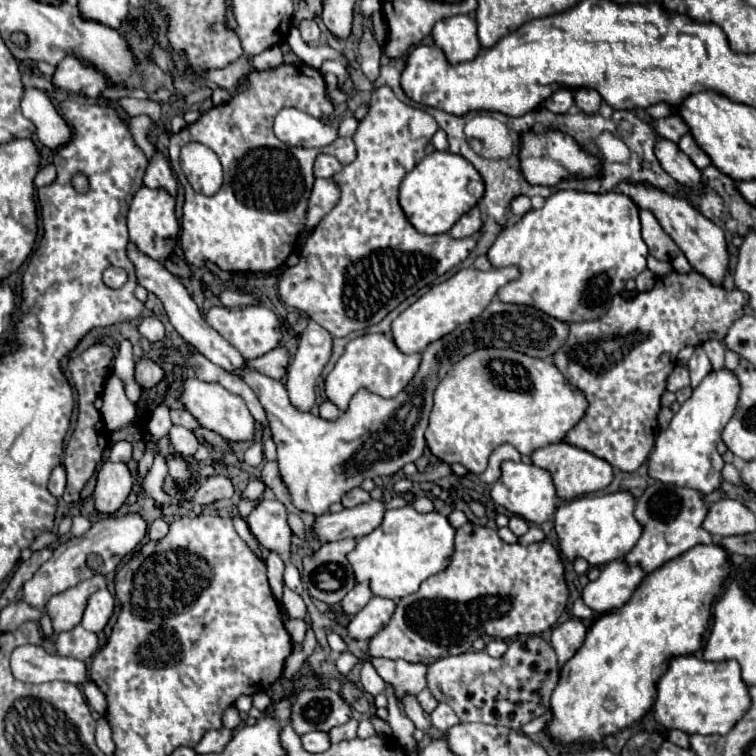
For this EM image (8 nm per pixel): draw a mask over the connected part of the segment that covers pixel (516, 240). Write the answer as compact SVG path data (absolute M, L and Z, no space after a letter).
M558 190L546 198L546 204L540 210L526 212L512 228L502 230L488 250L488 258L494 268L516 264L522 274L518 280L500 288L498 298L502 302L536 306L562 322L578 322L604 314L610 298L624 288L626 280L636 278L646 270L648 246L640 234L640 208L626 194L618 190L604 194Z

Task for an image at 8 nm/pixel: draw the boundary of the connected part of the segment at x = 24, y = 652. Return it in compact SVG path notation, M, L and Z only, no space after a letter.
M18 646L14 652L14 676L22 682L42 684L62 680L70 684L86 684L88 670L82 660L48 654L42 646Z

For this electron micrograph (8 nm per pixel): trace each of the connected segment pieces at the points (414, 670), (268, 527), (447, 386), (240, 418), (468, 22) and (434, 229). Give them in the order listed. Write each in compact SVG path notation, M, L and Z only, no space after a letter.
M372 658L372 664L376 672L382 676L382 680L394 686L398 698L402 698L404 694L418 694L420 690L426 688L426 664L388 658Z
M260 500L246 522L262 548L276 552L284 562L290 560L292 532L288 526L288 512L282 502Z
M482 348L464 356L434 392L434 408L426 442L432 454L448 464L460 462L480 474L492 450L510 442L520 454L562 442L584 418L588 402L548 360L530 358L514 350Z
M188 378L184 380L184 390L182 390L182 402L186 404L188 412L208 430L220 434L224 440L228 442L254 442L256 436L256 422L246 406L246 402L232 394L230 390L226 390L220 384L210 384L210 382L202 382L196 378Z
M450 16L434 24L432 38L440 46L452 64L474 60L480 50L476 34L476 20L472 16Z
M432 152L404 176L400 184L400 206L420 234L444 234L464 212L480 202L482 194L482 176L466 158L452 152Z

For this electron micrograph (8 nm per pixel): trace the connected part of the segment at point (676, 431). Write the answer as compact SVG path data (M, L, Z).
M728 368L712 370L694 388L692 396L674 414L670 426L658 432L656 450L648 456L648 474L664 484L696 488L702 494L710 494L722 486L724 460L716 450L724 426L730 422L740 394L740 382Z

